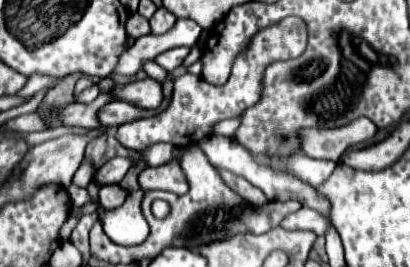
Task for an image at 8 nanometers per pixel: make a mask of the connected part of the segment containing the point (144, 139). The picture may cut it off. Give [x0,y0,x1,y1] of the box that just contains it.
[115,17,307,151]

